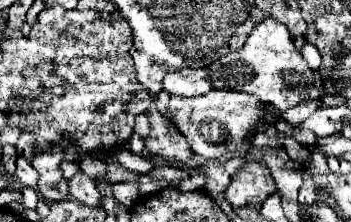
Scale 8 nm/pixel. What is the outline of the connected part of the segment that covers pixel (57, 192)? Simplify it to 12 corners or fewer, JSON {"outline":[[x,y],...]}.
{"outline":[[40,168],[38,192],[46,202],[68,196],[62,170]]}

